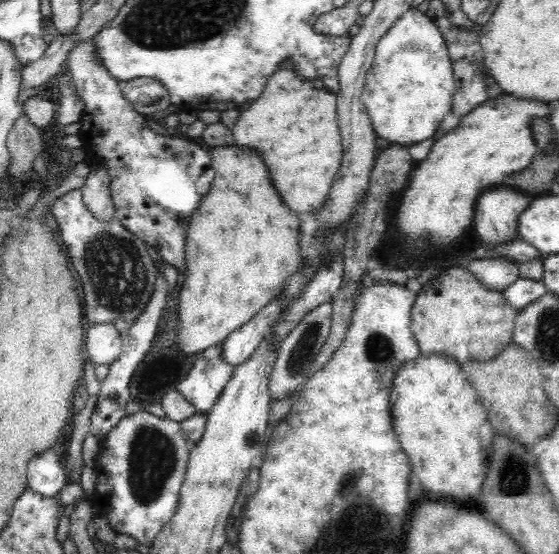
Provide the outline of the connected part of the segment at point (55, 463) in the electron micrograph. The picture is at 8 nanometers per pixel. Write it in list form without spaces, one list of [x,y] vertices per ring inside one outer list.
[[[53,449],[45,450],[28,464],[27,487],[41,496],[57,498],[58,492],[70,481],[58,454]]]

